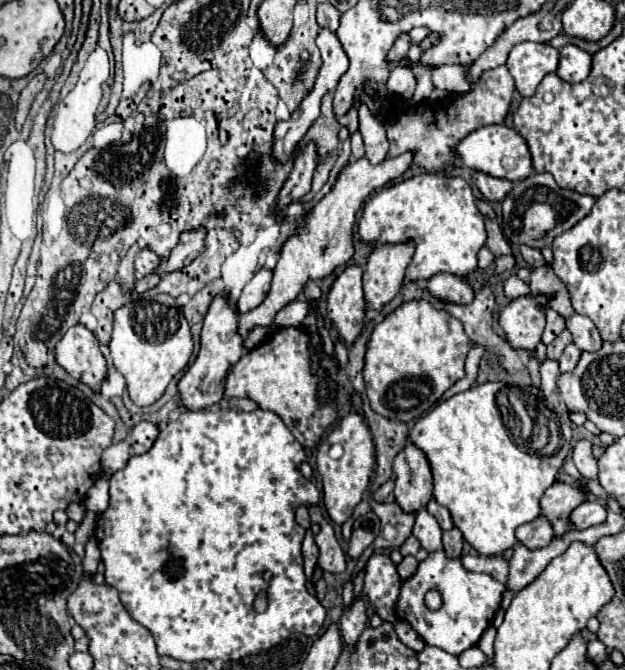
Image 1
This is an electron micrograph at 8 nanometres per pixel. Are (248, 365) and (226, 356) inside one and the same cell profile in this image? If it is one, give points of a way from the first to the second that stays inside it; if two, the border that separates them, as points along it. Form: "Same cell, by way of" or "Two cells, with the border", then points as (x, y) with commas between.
Two cells, with the border (225, 396), (225, 380), (228, 376), (228, 373), (230, 372), (230, 369), (244, 355), (246, 355), (246, 353), (249, 353), (249, 350)

